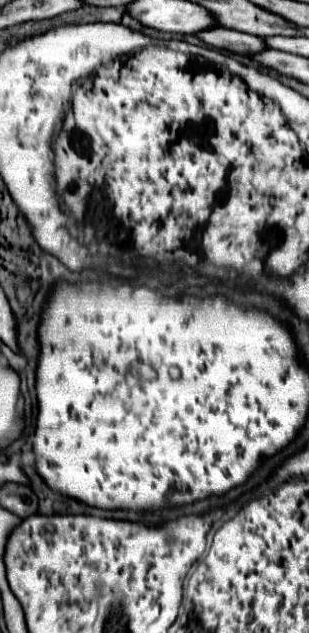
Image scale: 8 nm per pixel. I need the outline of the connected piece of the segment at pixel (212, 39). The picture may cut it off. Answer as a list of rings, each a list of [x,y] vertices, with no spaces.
[[[217,27],[217,29],[209,29],[203,33],[197,33],[197,37],[201,41],[205,41],[207,45],[211,45],[213,49],[221,49],[221,51],[229,51],[229,53],[237,53],[237,55],[251,55],[251,53],[261,53],[267,49],[265,39],[249,35],[249,33],[241,33],[235,29],[225,29],[225,27]]]

